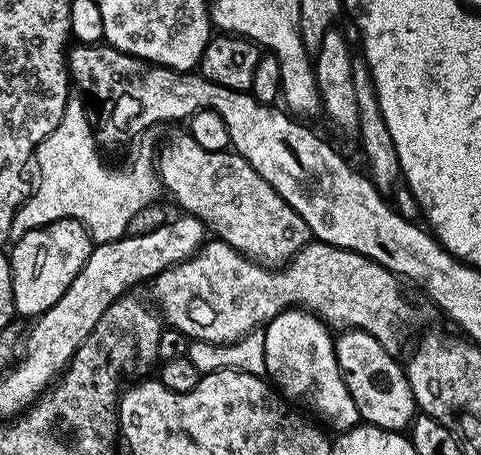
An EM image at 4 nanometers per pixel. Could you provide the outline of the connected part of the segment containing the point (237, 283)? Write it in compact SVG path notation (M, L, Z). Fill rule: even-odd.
M217 237L206 242L200 251L189 258L182 259L180 263L175 263L154 275L151 286L154 299L152 302L172 330L181 331L190 341L218 345L235 343L244 339L246 335L254 334L281 311L304 309L314 312L317 318L326 324L333 325L333 322L337 322L342 323L340 326L345 329L366 331L371 337L375 337L375 341L379 341L379 345L383 345L383 349L397 353L401 347L401 339L397 336L397 322L400 319L405 323L411 322L413 311L419 310L421 303L423 304L422 296L412 290L401 295L402 280L383 269L383 265L354 251L320 241L309 242L299 249L286 265L270 269L243 252L236 251Z

